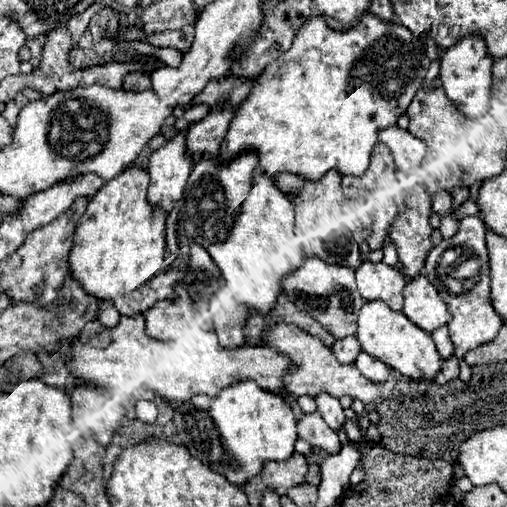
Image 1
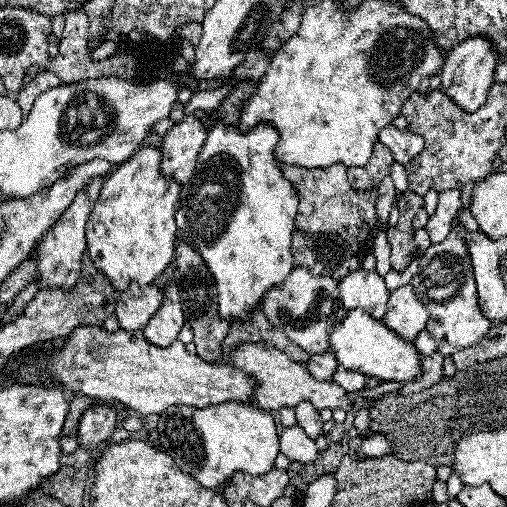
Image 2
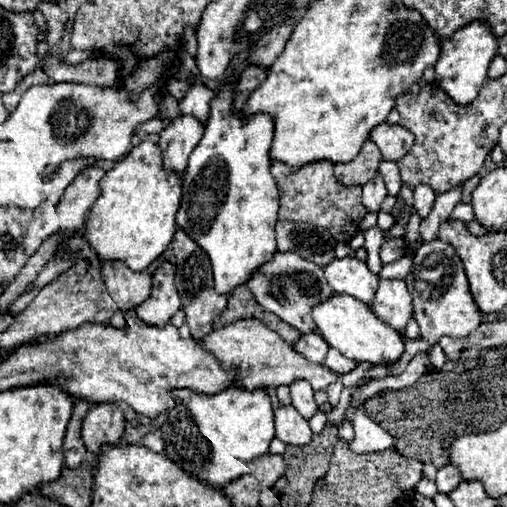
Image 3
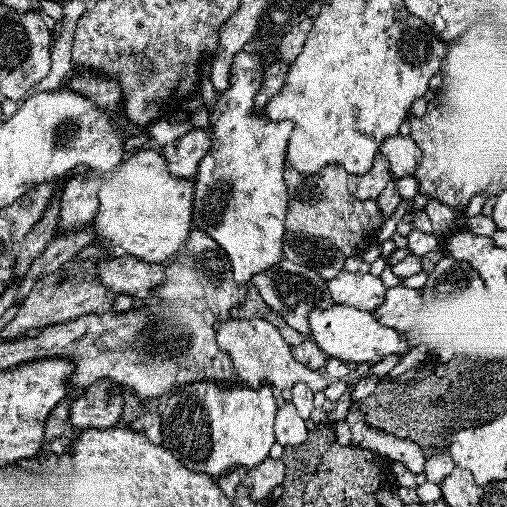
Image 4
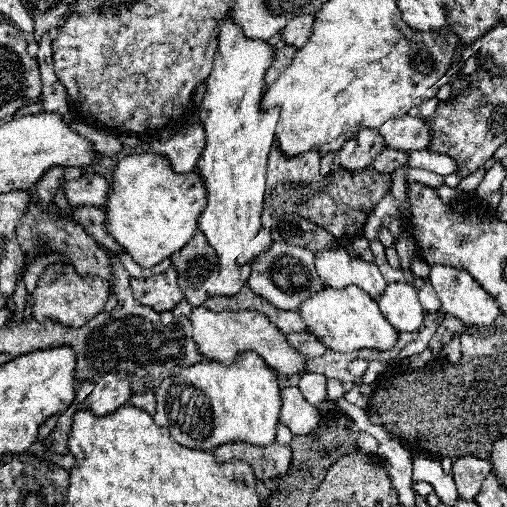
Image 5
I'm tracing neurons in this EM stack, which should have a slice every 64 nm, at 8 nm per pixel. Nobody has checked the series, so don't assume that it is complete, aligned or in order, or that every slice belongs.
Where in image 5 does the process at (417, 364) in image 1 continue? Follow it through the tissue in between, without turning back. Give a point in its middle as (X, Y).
(344, 320)

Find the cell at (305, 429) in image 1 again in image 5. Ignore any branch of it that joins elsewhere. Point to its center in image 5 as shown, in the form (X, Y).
(302, 418)

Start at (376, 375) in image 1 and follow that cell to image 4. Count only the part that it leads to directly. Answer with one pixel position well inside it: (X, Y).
(338, 370)

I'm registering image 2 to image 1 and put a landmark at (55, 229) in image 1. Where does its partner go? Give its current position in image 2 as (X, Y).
(66, 221)

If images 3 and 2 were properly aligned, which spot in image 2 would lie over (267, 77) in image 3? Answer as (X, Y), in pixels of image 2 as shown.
(266, 82)

